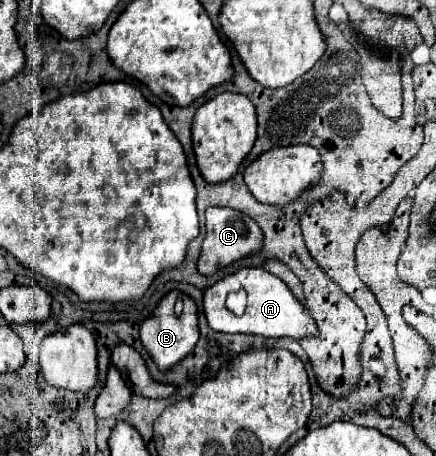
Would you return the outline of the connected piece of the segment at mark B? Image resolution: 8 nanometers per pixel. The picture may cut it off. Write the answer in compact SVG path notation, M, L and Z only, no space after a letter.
M172 290L166 298L162 298L154 310L152 316L148 316L142 324L140 324L140 342L146 348L146 352L152 356L152 360L156 362L156 366L160 370L168 370L174 364L178 364L182 358L186 358L188 352L192 352L194 344L200 338L198 332L198 312L196 312L196 304L190 296L182 296L184 298L184 312L182 316L174 314L174 300L176 300L176 290Z

